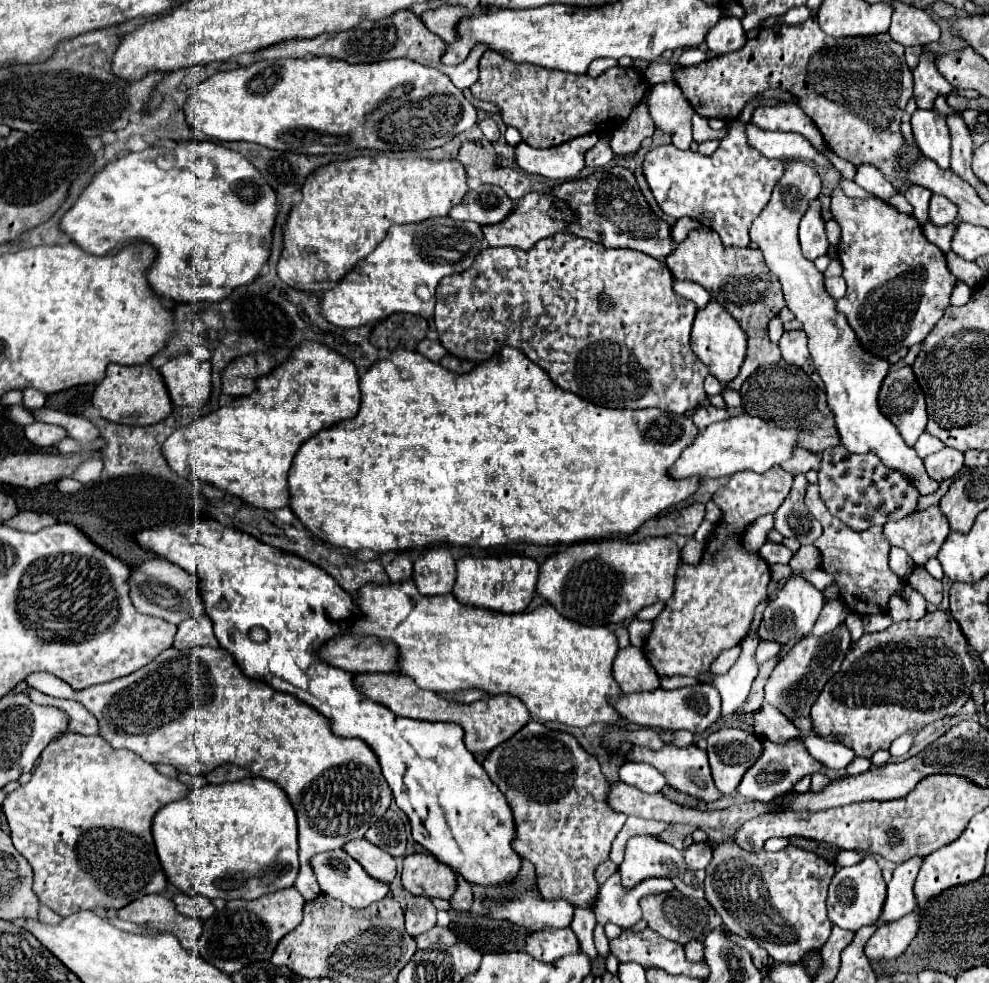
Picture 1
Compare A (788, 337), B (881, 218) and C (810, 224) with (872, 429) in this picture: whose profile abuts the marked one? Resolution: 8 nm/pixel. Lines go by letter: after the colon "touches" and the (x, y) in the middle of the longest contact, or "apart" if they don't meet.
A: touches (806, 343)
B: touches (857, 334)
C: touches (798, 233)

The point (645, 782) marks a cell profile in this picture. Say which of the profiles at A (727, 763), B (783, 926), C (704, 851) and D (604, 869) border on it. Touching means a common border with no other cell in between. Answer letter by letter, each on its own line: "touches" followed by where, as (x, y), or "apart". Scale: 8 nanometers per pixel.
A: apart
B: touches (639, 789)
C: apart
D: apart

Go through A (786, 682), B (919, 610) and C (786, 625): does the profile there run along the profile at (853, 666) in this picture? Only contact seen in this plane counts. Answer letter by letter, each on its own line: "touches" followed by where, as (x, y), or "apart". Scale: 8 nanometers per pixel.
A: touches (831, 678)
B: touches (910, 619)
C: apart

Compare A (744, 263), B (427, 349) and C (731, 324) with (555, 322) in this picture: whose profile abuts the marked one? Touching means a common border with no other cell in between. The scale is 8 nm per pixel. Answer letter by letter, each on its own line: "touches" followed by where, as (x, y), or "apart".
A: touches (669, 270)
B: touches (443, 346)
C: touches (691, 348)

